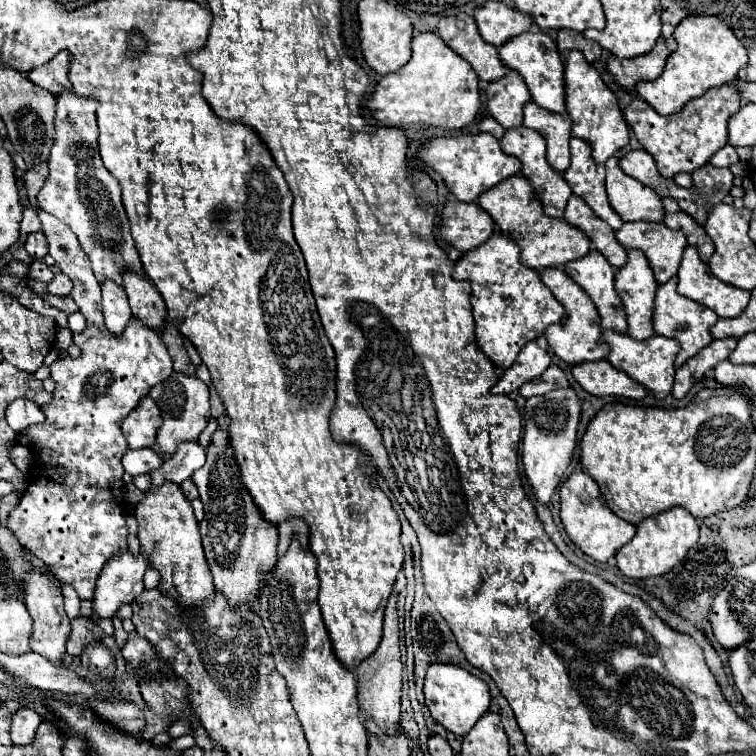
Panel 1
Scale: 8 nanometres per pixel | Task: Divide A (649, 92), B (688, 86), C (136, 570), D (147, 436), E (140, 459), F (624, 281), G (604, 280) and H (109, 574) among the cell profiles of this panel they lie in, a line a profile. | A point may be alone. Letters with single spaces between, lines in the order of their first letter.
A B
C H
D
E
F
G

